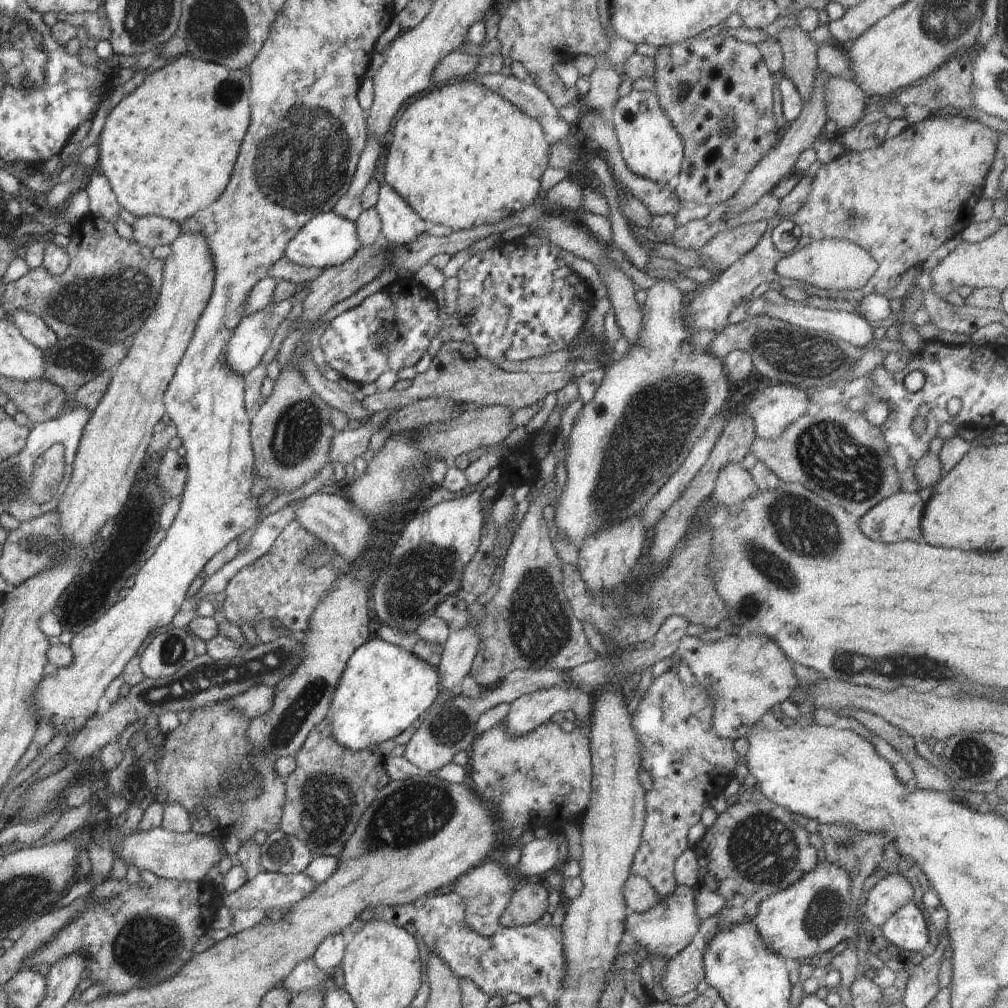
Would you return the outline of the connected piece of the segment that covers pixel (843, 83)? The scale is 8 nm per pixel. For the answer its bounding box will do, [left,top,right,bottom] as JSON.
[825,77,870,133]

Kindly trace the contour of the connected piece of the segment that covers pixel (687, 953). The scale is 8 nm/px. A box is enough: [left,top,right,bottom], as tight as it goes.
[662,943,705,997]

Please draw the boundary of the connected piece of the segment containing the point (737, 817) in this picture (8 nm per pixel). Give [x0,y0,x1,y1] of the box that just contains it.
[693,784,818,929]

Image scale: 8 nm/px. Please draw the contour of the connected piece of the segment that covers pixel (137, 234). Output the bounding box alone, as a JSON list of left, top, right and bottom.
[131,215,183,249]

